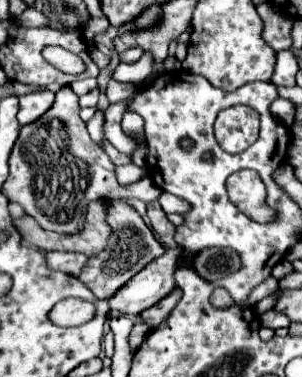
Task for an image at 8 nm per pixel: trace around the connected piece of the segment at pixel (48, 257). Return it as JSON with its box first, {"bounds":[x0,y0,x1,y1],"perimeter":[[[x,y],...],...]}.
{"bounds":[45,253,87,277],"perimeter":[[[45,253],[45,261],[51,271],[63,271],[77,277],[87,257],[81,253]]]}

